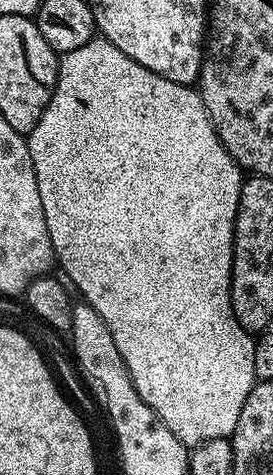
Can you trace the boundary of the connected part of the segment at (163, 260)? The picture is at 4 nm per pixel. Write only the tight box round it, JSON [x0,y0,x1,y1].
[28,35,256,447]

